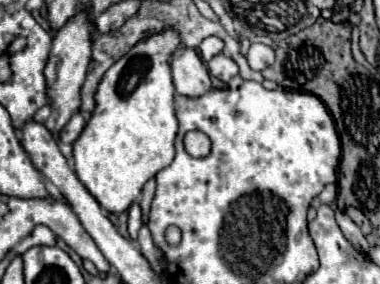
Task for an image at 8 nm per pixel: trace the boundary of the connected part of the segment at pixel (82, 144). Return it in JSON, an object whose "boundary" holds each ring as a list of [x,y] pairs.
{"boundary":[[[164,27],[162,31],[150,33],[140,39],[102,75],[98,83],[98,89],[94,93],[96,105],[92,117],[80,137],[74,141],[74,171],[82,185],[110,213],[122,213],[134,201],[138,201],[144,183],[152,179],[160,169],[168,167],[174,159],[174,139],[178,133],[178,121],[174,113],[174,83],[170,73],[170,59],[178,49],[178,29]]]}

